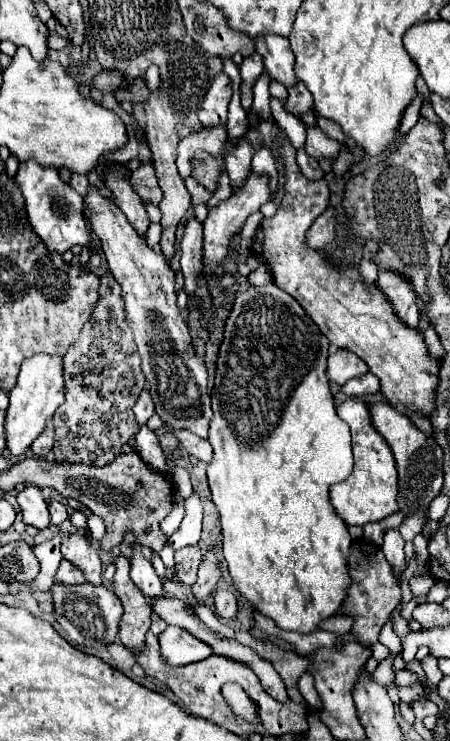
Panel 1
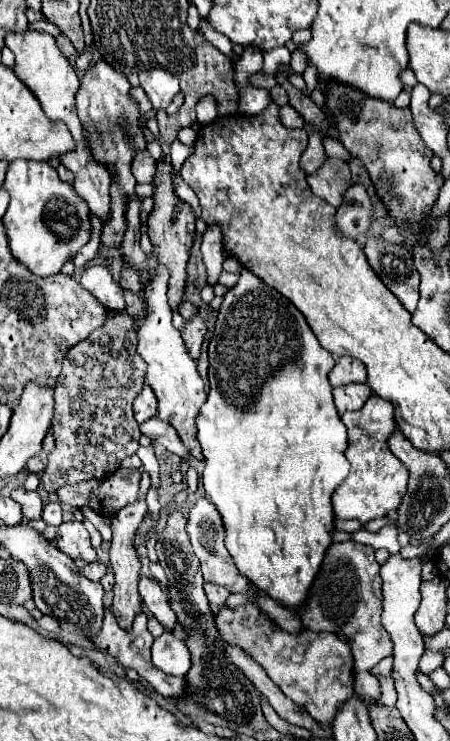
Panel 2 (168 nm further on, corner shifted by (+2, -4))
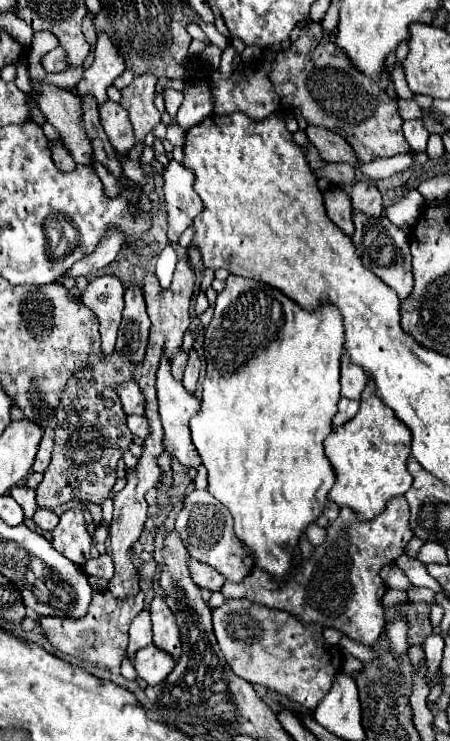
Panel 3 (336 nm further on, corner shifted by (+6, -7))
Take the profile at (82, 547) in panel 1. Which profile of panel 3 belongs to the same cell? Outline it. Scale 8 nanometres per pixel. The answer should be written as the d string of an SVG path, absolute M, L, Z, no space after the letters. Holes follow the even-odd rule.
M65 511L59 525L53 529L53 547L61 551L75 565L81 565L89 559L91 537L85 529L85 519L81 511Z

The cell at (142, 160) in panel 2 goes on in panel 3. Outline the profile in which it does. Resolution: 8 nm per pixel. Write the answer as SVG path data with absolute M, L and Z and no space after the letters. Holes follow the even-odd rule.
M105 101L99 107L103 129L121 157L129 157L129 151L135 147L135 133L129 121L129 113L115 101Z

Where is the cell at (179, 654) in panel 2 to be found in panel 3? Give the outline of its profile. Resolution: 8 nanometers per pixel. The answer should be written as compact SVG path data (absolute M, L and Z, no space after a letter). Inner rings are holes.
M151 643L135 653L133 665L141 679L145 679L149 685L157 685L157 683L165 681L165 677L173 671L175 659L167 651L159 649Z

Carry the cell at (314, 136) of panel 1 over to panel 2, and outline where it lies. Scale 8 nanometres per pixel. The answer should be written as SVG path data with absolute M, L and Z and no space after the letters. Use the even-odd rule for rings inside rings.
M327 158L327 162L321 166L321 170L307 178L313 194L321 196L335 208L341 206L341 198L351 182L351 172L347 162L337 158Z

